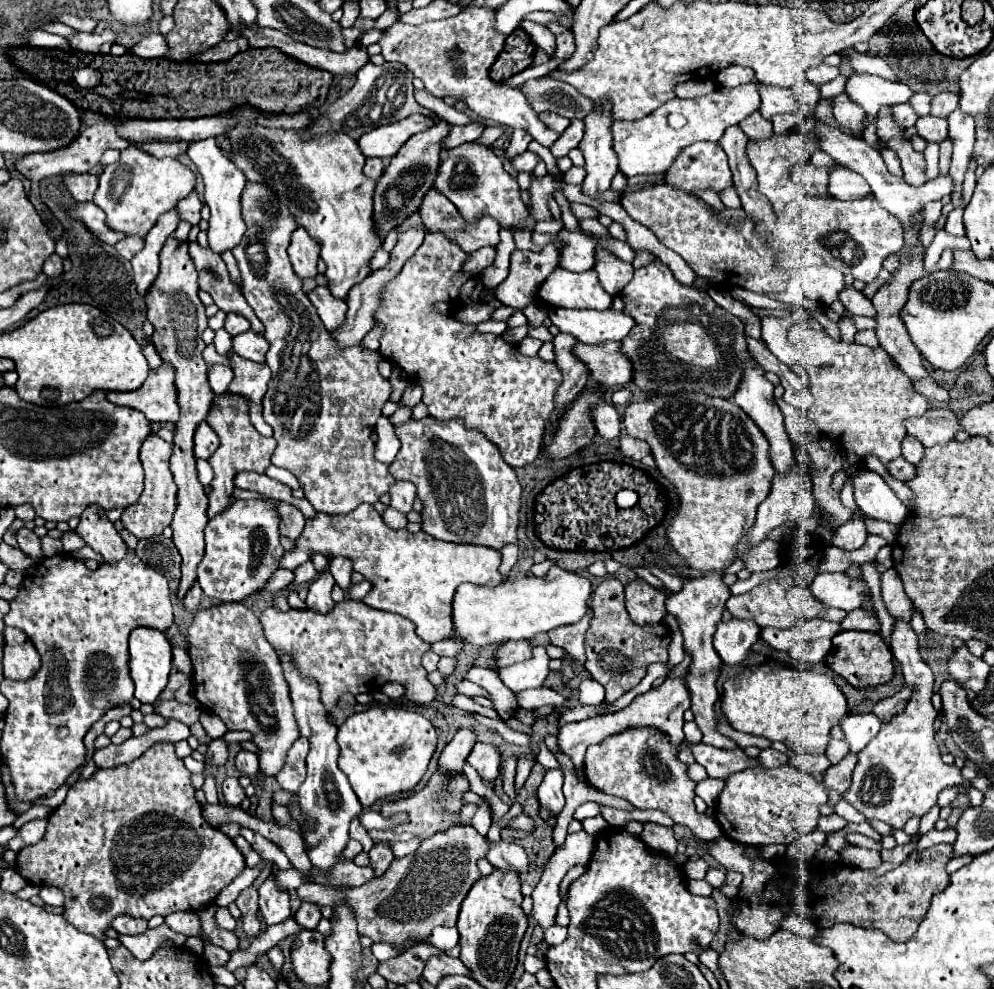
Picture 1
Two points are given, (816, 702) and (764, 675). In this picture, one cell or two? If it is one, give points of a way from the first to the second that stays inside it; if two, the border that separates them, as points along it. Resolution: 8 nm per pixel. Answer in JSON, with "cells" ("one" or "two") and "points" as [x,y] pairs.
{"cells":"one","points":[[796,704]]}

